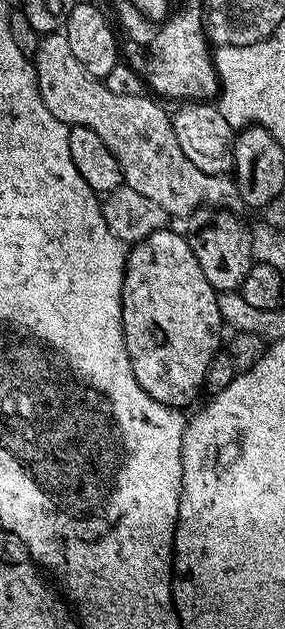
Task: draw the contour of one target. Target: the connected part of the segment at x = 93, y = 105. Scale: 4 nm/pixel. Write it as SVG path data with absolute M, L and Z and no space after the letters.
M64 32L46 34L39 39L34 59L34 73L36 89L42 96L42 104L50 108L52 115L69 128L81 126L95 132L105 142L106 148L114 152L114 160L118 160L124 177L123 185L134 188L134 192L142 192L142 196L154 200L154 204L159 204L161 208L166 208L169 216L176 214L191 216L201 208L235 211L241 205L236 183L228 174L204 174L198 168L194 168L190 160L186 160L186 152L182 152L182 148L178 148L178 140L174 140L174 128L169 111L164 111L155 97L144 94L121 96L110 92L104 81L88 75L82 68L77 57L71 52L70 43Z

